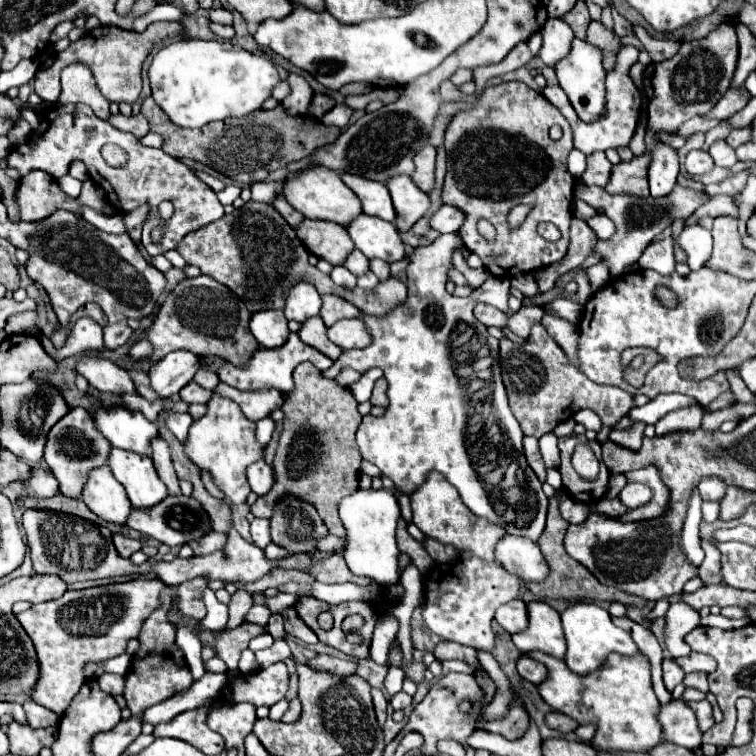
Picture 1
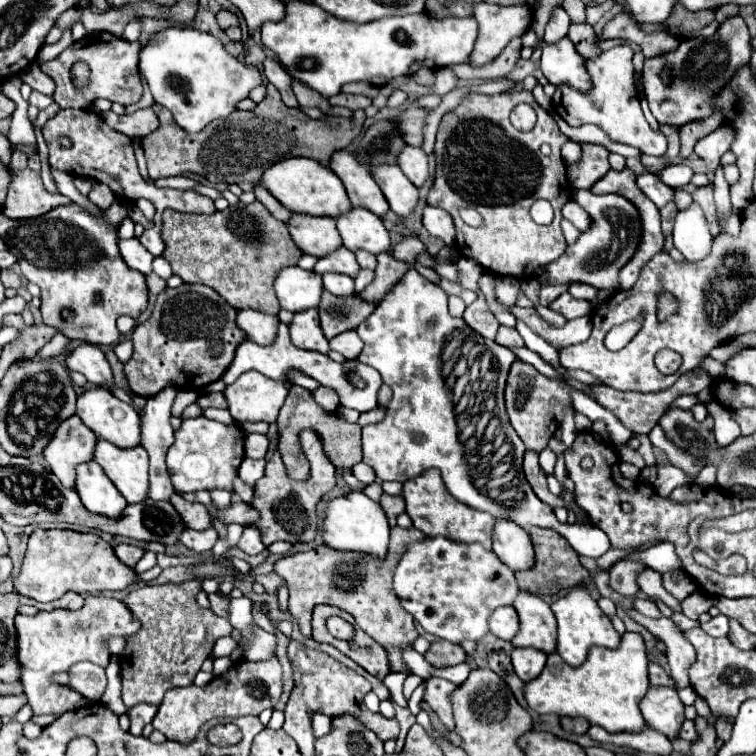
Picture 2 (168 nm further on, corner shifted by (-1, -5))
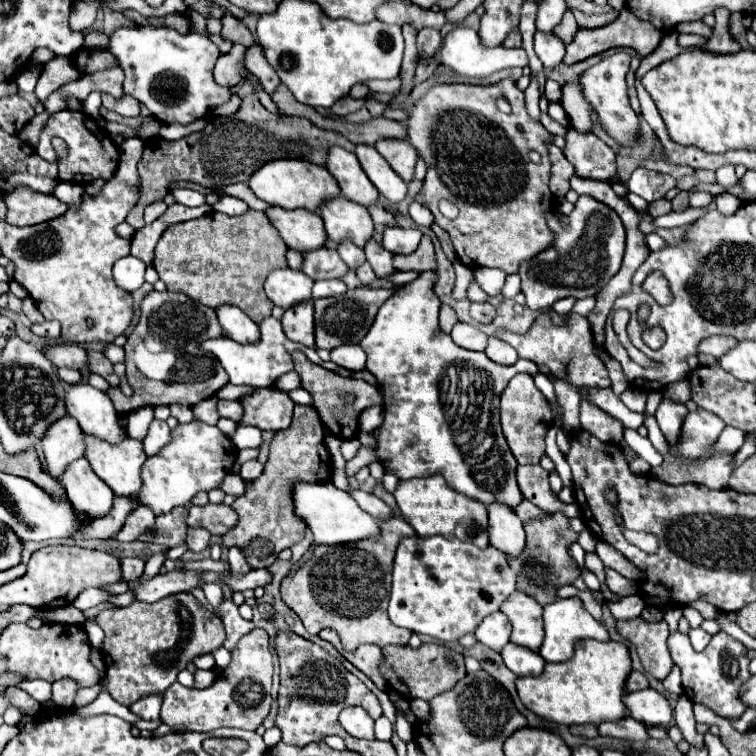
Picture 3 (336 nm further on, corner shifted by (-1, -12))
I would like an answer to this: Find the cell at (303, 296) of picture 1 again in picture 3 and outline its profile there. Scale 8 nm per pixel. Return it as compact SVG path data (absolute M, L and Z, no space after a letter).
M291 268L275 270L265 280L267 298L275 306L281 306L283 310L309 300L311 288L313 288L313 280L309 276L305 276L303 272L297 272Z

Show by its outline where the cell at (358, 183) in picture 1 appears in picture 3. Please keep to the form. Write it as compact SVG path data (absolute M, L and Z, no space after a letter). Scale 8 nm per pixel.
M335 146L327 156L327 170L341 186L341 194L365 208L371 208L379 200L379 192L363 172L355 154Z

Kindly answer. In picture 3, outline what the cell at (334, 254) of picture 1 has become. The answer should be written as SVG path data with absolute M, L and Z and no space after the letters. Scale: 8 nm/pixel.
M273 206L267 210L271 224L279 230L283 242L301 254L323 248L327 242L325 226L319 214L309 210L285 210Z

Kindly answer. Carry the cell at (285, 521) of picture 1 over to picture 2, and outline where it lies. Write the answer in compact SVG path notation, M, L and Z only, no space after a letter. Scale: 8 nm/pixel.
M305 429L299 435L301 449L307 453L309 465L311 465L311 477L307 481L295 481L287 475L287 469L281 461L279 451L275 449L273 457L267 461L265 475L257 481L253 487L255 497L249 503L253 509L259 511L259 519L251 523L251 527L257 527L261 531L261 541L265 547L269 547L275 541L289 541L289 543L309 543L317 535L317 503L323 495L327 495L335 487L335 467L329 461L329 457L323 451L323 443L317 437L315 431Z

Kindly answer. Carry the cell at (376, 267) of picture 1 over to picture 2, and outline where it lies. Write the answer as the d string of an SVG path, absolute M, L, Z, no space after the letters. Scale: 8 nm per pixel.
M357 249L355 251L355 257L357 257L357 263L363 267L363 269L375 269L377 267L377 259L375 255L363 251L363 249Z

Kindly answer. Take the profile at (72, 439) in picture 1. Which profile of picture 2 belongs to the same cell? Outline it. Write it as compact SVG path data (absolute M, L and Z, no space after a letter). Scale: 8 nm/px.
M71 415L57 427L43 455L59 481L65 487L75 487L75 467L93 459L95 443L97 435L77 415Z

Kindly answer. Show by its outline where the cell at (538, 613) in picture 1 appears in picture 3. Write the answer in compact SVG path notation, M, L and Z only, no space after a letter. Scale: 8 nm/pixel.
M515 590L503 604L501 612L507 614L507 618L513 624L511 642L525 646L533 652L539 652L545 636L543 628L543 606L535 602L531 596Z

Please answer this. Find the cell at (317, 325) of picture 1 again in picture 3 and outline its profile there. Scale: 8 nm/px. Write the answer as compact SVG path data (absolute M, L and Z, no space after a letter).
M299 304L299 308L289 308L283 314L285 336L303 346L315 348L315 322L313 322L313 304Z

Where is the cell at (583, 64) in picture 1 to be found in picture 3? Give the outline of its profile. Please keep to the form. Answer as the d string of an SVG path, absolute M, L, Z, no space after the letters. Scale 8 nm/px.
M543 32L535 34L535 54L543 62L545 68L557 68L565 58L565 44L555 36L545 36Z

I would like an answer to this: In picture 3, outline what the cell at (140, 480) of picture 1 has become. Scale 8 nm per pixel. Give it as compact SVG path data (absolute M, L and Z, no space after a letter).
M85 436L87 460L95 474L105 480L115 496L135 496L141 490L141 468L147 460L143 444L125 438L119 444L109 444L95 436Z

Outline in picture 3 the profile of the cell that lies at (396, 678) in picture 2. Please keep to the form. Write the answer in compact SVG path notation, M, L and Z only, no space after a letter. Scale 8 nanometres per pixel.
M397 710L397 722L395 722L395 730L397 730L397 734L399 734L399 738L401 740L405 740L405 742L409 742L409 740L413 740L413 728L411 728L411 724L407 722L407 718Z

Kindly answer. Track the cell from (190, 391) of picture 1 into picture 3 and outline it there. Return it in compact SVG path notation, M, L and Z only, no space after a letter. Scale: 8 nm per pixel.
M219 400L217 402L217 410L219 410L219 416L223 418L231 418L235 422L241 420L243 412L241 412L241 404L237 400Z

